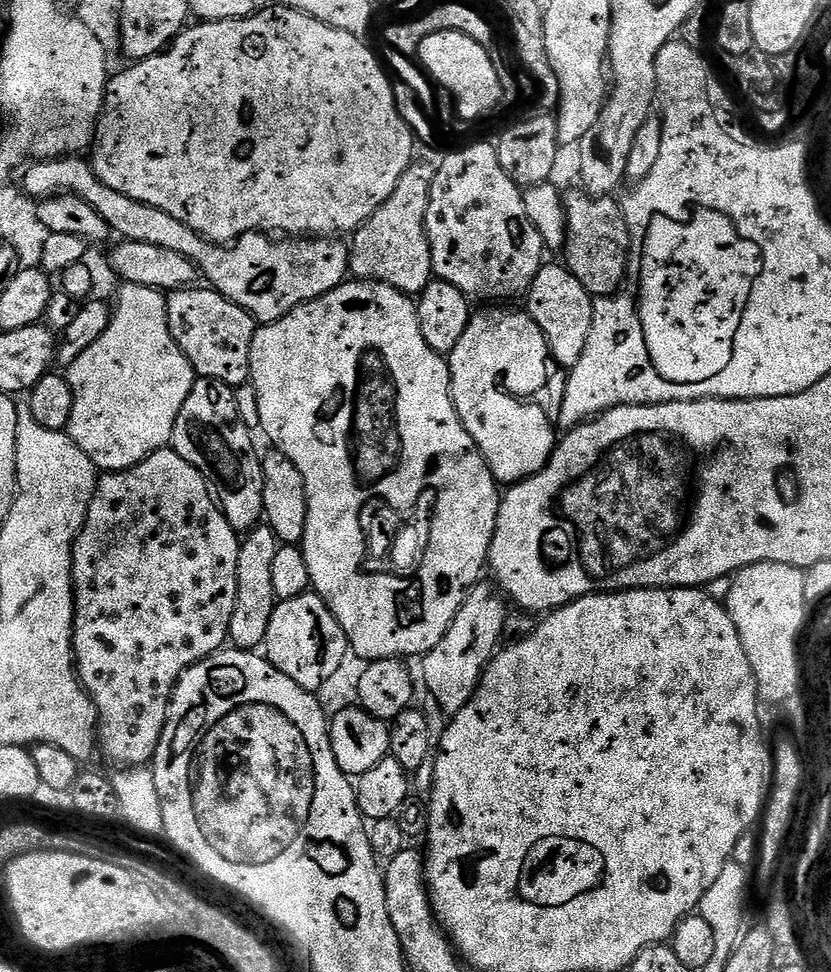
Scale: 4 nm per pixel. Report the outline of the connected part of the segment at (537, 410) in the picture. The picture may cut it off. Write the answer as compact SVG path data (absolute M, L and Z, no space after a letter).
M488 306L485 308L488 308L485 312L477 311L469 320L466 326L466 334L462 334L462 338L458 338L458 346L454 346L454 350L447 357L450 378L452 379L452 401L470 434L470 438L474 438L474 442L480 447L480 453L484 455L484 461L488 464L492 477L501 485L511 486L519 480L525 480L527 476L531 476L533 472L537 471L538 465L541 463L540 447L543 446L544 440L540 436L546 435L548 428L540 420L548 420L551 416L553 419L559 413L560 403L564 401L566 372L552 357L552 351L542 334L542 330L538 330L538 322L534 322L534 318L529 316L527 311L511 312L508 309L511 307L508 306Z

